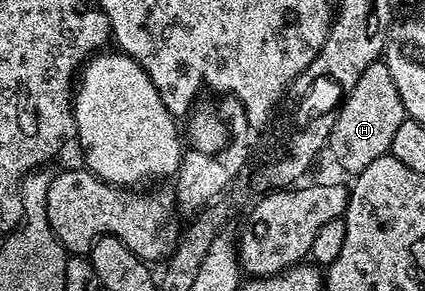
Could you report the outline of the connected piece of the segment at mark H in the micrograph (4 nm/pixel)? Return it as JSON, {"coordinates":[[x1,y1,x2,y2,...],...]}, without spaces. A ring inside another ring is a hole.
{"coordinates":[[377,60,368,64,364,72,360,73,360,78,354,87,345,91,341,105,337,108,336,124,332,127,330,141,328,143,328,153,338,161,338,166,342,170,347,170,350,176,356,176,372,164,372,160,380,160,380,156,389,154,392,144,392,135,396,133,396,128,406,118,406,109,400,100,400,92,396,92,396,80,392,80,392,72,388,72,388,64,384,60]]}

